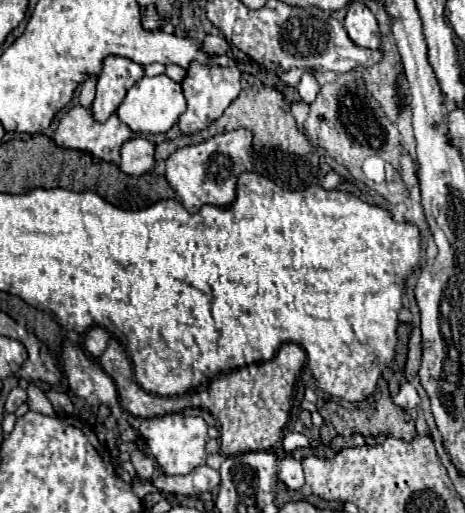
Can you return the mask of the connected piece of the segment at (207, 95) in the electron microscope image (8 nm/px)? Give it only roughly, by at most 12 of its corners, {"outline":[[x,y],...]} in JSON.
{"outline":[[192,63],[184,135],[210,127],[242,91],[240,71]]}

